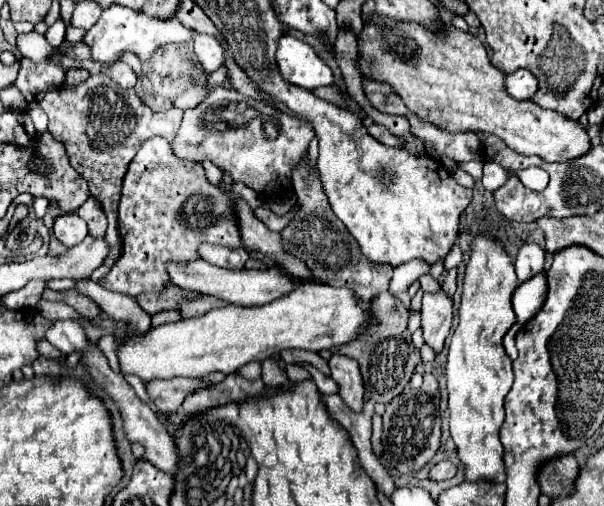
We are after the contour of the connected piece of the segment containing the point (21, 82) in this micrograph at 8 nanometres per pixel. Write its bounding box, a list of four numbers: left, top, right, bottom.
[16,58,66,102]

